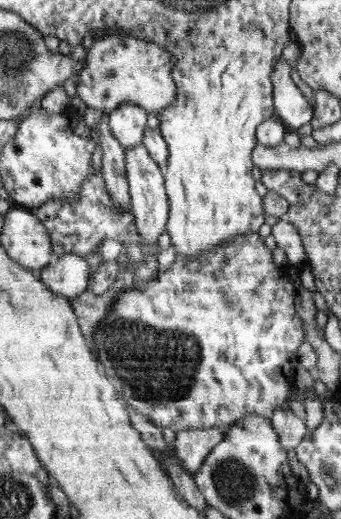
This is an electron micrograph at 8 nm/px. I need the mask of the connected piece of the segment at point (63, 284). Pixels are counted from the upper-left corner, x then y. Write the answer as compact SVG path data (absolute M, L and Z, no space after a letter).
M67 254L55 258L45 270L41 270L41 278L49 284L49 288L57 294L67 296L67 300L85 294L91 286L93 272L89 258L79 254Z

